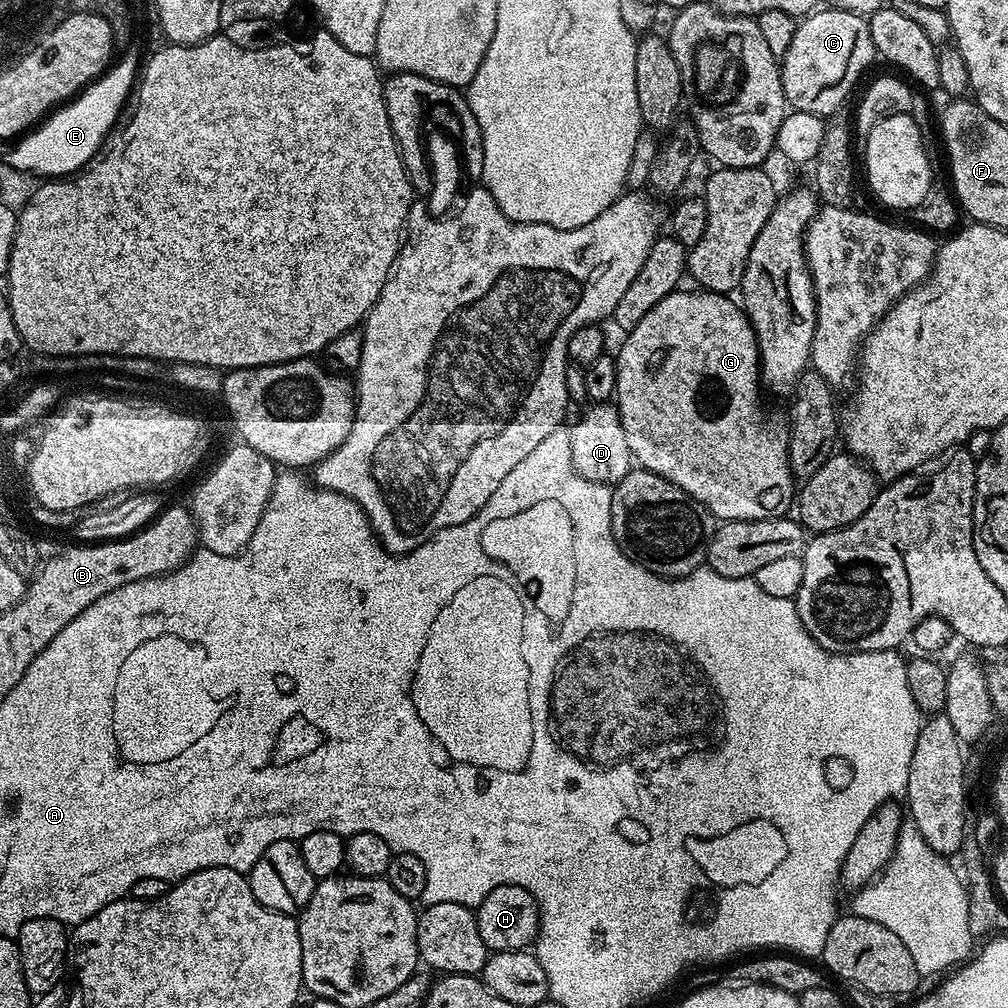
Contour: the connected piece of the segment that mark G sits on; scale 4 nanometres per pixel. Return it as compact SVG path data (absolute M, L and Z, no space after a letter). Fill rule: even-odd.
M677 290L666 298L662 298L662 302L658 302L658 306L654 306L654 310L647 312L642 318L642 322L638 322L638 326L627 329L625 336L628 337L621 342L620 352L615 353L618 382L616 383L614 405L620 413L622 429L626 434L627 445L632 451L632 459L639 467L645 468L647 472L653 472L670 482L674 482L674 486L678 486L686 494L694 497L702 506L706 506L717 521L769 520L775 516L785 515L791 504L793 507L794 497L798 492L798 480L797 477L793 476L792 467L788 461L788 424L768 416L763 402L760 401L760 392L762 393L760 351L752 323L748 321L748 313L737 301L736 304L732 301L731 295L703 290L684 291ZM660 344L672 344L672 349L668 355L668 364L664 364L664 372L660 372L660 376L651 376L644 369L644 364L648 364L648 356L652 356L653 350Z

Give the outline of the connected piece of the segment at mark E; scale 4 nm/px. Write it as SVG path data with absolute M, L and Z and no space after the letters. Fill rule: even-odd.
M141 46L121 53L106 71L72 101L53 111L36 129L25 133L16 142L18 144L5 154L4 161L18 170L38 176L46 174L48 178L70 176L83 169L101 151L127 98L129 101L142 64L143 52Z

